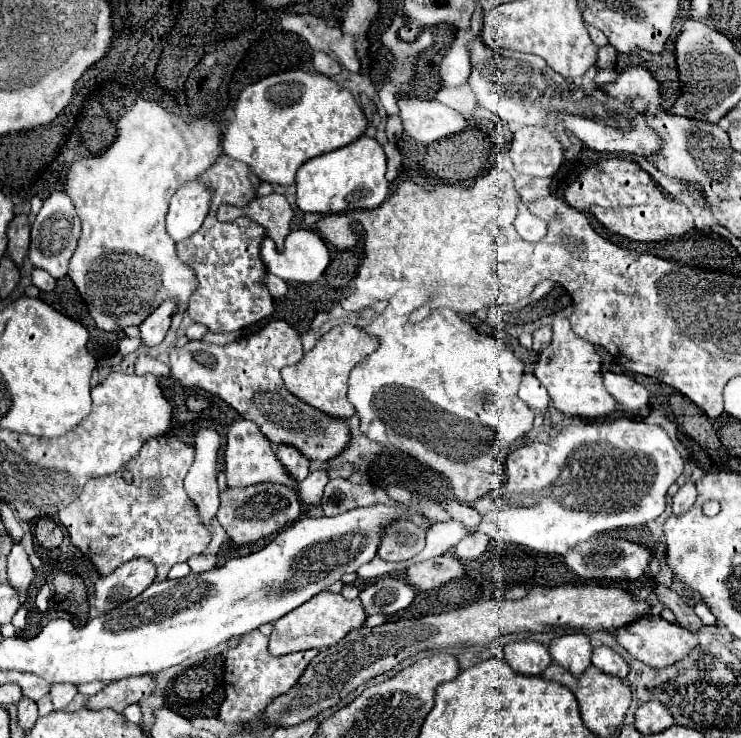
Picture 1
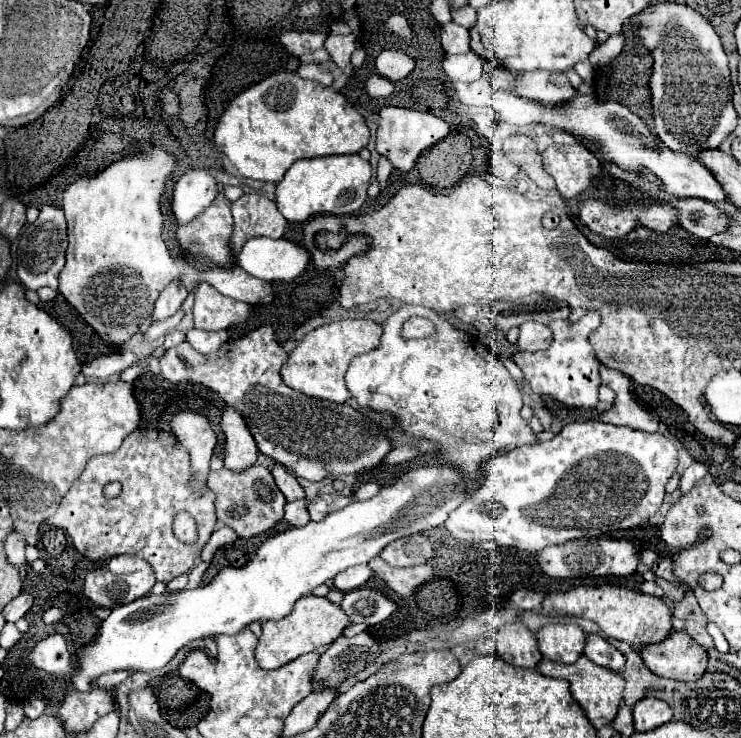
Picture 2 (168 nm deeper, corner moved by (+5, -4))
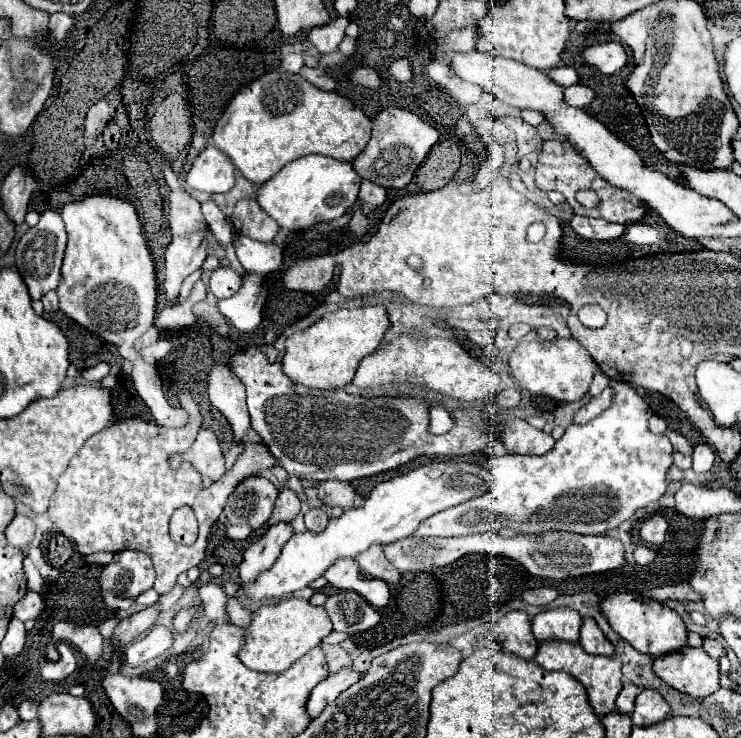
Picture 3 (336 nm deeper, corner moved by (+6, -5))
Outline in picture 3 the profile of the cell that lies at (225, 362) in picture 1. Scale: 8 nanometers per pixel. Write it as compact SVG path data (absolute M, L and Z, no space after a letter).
M248 348L244 352L238 352L230 358L232 372L242 378L242 384L246 386L246 404L252 420L252 428L262 438L262 442L270 448L270 452L276 456L276 460L284 466L284 470L292 476L322 482L322 480L356 480L374 476L386 470L396 470L398 466L408 464L412 458L418 456L464 456L472 452L486 450L500 442L500 420L494 420L494 416L500 416L504 410L516 408L520 402L518 390L504 390L498 392L490 402L478 406L478 408L456 408L452 412L454 428L442 436L434 436L428 430L430 424L430 412L424 398L410 398L410 396L376 396L376 398L364 398L356 394L348 394L342 388L336 390L312 390L308 386L300 386L292 382L284 372L280 362L268 362L268 358L258 348Z

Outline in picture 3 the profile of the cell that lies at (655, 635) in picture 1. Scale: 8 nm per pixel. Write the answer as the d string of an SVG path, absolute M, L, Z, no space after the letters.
M686 646L680 654L656 658L654 672L674 690L694 698L706 698L720 688L718 660L710 658L704 648Z

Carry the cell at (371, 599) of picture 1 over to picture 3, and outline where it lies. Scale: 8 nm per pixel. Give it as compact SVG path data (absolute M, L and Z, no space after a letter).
M338 592L324 602L324 608L336 632L356 634L380 622L380 614L356 592Z

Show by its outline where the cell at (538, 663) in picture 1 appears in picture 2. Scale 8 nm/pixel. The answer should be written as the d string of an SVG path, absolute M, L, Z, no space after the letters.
M521 623L503 625L493 639L497 643L497 655L513 667L535 669L543 659L535 635Z

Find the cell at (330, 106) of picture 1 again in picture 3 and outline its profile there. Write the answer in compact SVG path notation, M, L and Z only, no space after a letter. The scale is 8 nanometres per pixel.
M280 66L256 78L230 100L226 112L216 122L212 142L218 150L224 150L224 154L232 158L234 166L244 174L246 180L254 184L264 184L276 170L292 160L298 160L300 156L322 154L334 160L352 160L368 144L370 132L372 120L364 114L362 108L354 106L348 98L336 92L326 92L308 84L300 74L292 74Z

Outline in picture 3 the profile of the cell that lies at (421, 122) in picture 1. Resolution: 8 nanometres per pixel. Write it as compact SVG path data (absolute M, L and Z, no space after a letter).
M386 108L376 116L372 138L368 146L354 158L352 166L362 180L370 180L386 190L406 188L430 148L438 142L438 136L438 130L422 122L416 114L402 108Z

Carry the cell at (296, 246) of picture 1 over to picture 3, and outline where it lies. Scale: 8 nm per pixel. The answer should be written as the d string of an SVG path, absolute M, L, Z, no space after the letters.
M236 234L232 242L236 248L236 256L246 272L270 274L276 272L282 264L282 250L274 242L252 242L250 238L244 238L240 234Z

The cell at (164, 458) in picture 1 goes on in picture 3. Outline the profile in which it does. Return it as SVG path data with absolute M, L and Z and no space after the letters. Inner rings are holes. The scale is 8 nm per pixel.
M178 390L176 396L180 406L188 412L186 426L162 428L148 426L146 422L116 422L108 430L102 430L86 440L82 450L70 460L68 468L60 476L58 488L50 500L50 516L54 526L76 544L80 554L120 552L126 548L148 552L156 566L154 590L158 594L168 594L176 586L178 574L198 566L204 560L208 532L222 514L232 490L246 478L262 476L278 464L270 450L260 442L244 446L244 452L238 456L234 466L226 470L226 474L210 488L202 488L202 478L192 464L182 462L174 470L168 464L170 458L174 454L184 454L202 426L202 414L194 396L188 390ZM184 504L194 508L200 526L198 538L192 546L178 544L168 534L172 512Z

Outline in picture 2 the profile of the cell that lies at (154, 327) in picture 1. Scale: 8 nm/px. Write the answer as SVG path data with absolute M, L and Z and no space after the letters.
M171 283L161 295L159 295L159 299L157 299L157 303L155 303L155 309L153 309L153 321L161 321L161 319L167 319L167 317L171 317L179 307L181 307L181 303L185 301L185 297L187 297L187 291L185 291L185 287L181 287L179 283Z

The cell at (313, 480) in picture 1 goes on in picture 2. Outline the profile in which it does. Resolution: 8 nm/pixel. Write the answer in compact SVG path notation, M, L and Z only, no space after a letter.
M297 499L297 501L291 501L285 505L285 521L293 527L299 527L299 525L305 525L309 523L309 513L307 513L307 501L305 499Z

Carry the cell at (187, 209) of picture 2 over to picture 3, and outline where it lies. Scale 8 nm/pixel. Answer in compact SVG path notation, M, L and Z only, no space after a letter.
M216 146L204 148L186 176L188 186L206 192L228 192L234 186L234 164Z

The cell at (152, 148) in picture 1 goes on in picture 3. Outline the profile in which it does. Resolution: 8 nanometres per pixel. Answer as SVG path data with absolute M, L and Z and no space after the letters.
M88 196L80 202L70 202L62 208L62 218L68 232L68 246L62 262L62 280L58 284L60 310L90 330L92 334L112 342L120 352L130 350L134 342L152 326L156 314L156 274L138 214L130 202L114 196Z

